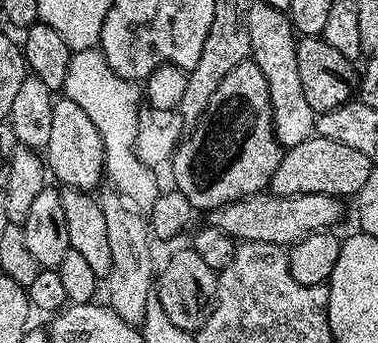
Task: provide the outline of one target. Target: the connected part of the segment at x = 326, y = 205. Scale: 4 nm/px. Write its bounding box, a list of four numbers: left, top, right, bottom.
[207,193,341,249]

